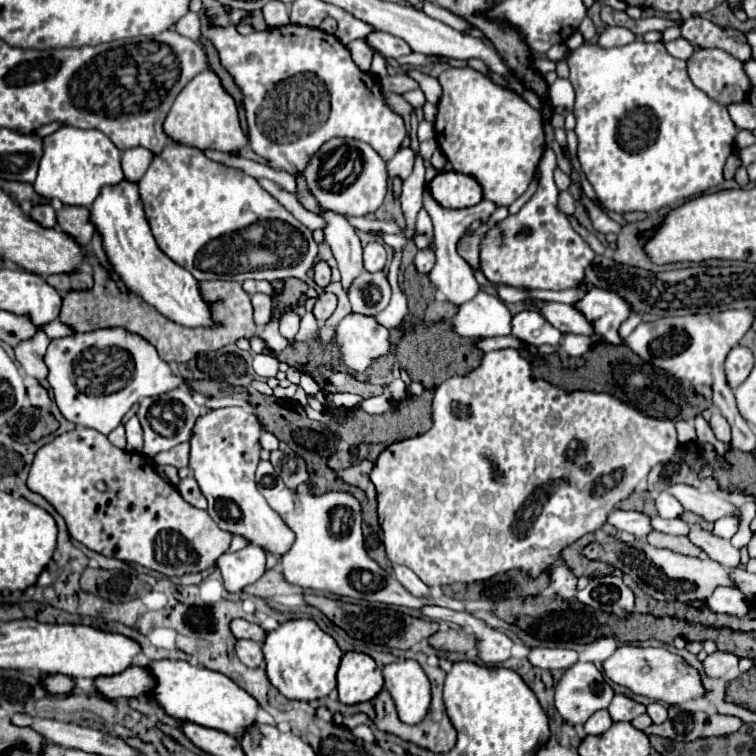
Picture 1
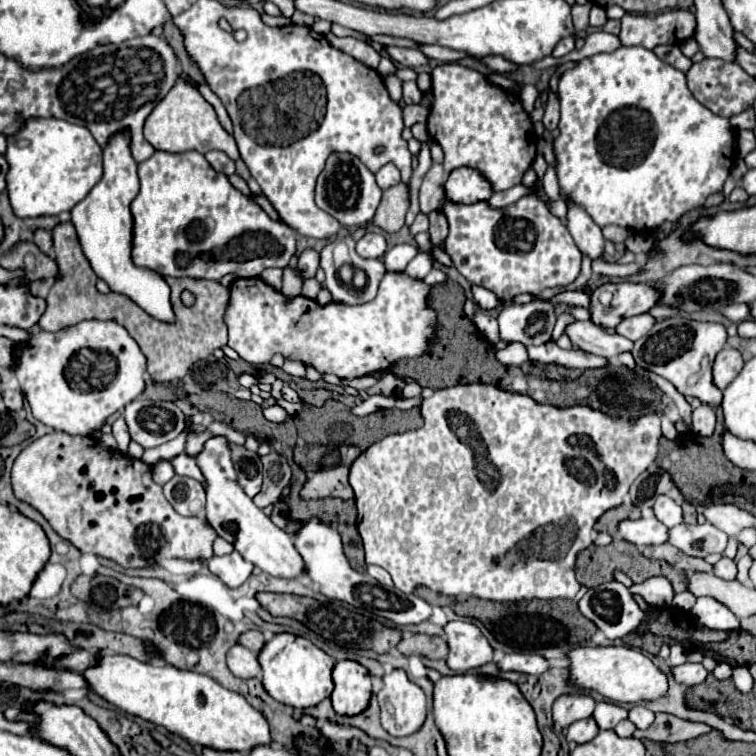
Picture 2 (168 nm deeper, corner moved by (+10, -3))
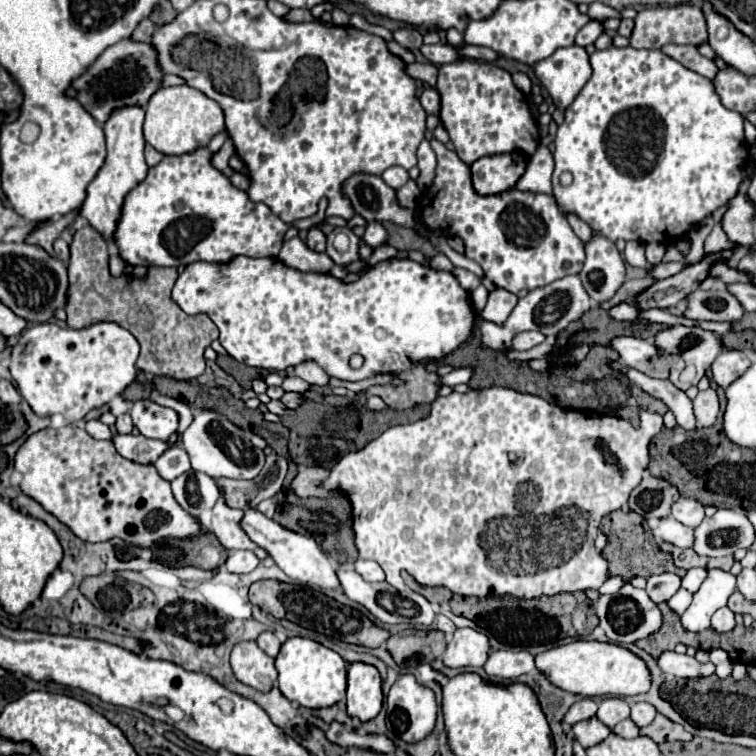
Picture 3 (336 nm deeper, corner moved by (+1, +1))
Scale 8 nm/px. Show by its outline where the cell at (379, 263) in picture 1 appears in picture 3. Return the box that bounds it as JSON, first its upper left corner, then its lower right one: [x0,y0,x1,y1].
[362,221,388,249]

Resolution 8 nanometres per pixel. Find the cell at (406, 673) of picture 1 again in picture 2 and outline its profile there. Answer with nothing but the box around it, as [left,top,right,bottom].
[377,669,427,737]

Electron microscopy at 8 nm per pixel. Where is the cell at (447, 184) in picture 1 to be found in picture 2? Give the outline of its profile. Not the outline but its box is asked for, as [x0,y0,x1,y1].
[443,167,493,205]

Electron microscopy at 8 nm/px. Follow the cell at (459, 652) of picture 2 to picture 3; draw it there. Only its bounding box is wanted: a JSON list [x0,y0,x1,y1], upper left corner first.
[442,629,488,669]

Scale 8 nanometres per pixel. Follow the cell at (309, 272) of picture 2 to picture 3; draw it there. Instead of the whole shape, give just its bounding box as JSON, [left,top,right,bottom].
[306,227,326,251]

